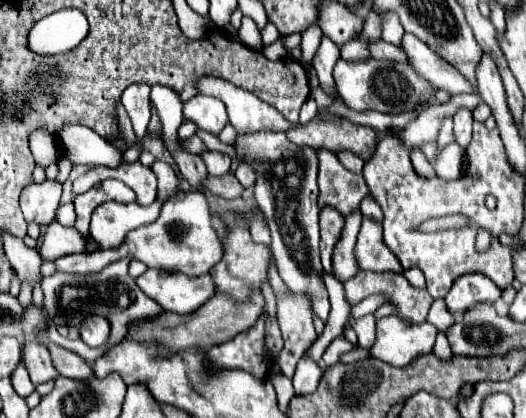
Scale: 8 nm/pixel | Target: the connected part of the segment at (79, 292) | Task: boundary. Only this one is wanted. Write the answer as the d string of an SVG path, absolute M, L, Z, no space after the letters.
M124 257L110 263L100 273L54 273L52 277L44 277L44 311L50 315L50 321L54 325L80 325L82 319L100 315L110 321L110 337L106 341L106 349L122 343L128 335L130 323L154 319L162 313L162 307L148 299L136 285L136 279L128 275L128 265L130 259Z

